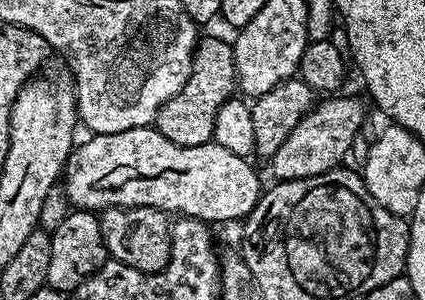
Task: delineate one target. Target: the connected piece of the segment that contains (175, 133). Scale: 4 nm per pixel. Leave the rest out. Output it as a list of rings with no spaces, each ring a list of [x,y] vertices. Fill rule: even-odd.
[[[202,37],[193,49],[193,63],[187,84],[163,108],[159,108],[155,129],[167,136],[171,144],[180,146],[198,146],[213,141],[215,115],[228,98],[234,97],[238,89],[235,72],[235,56],[232,45],[221,38]]]

